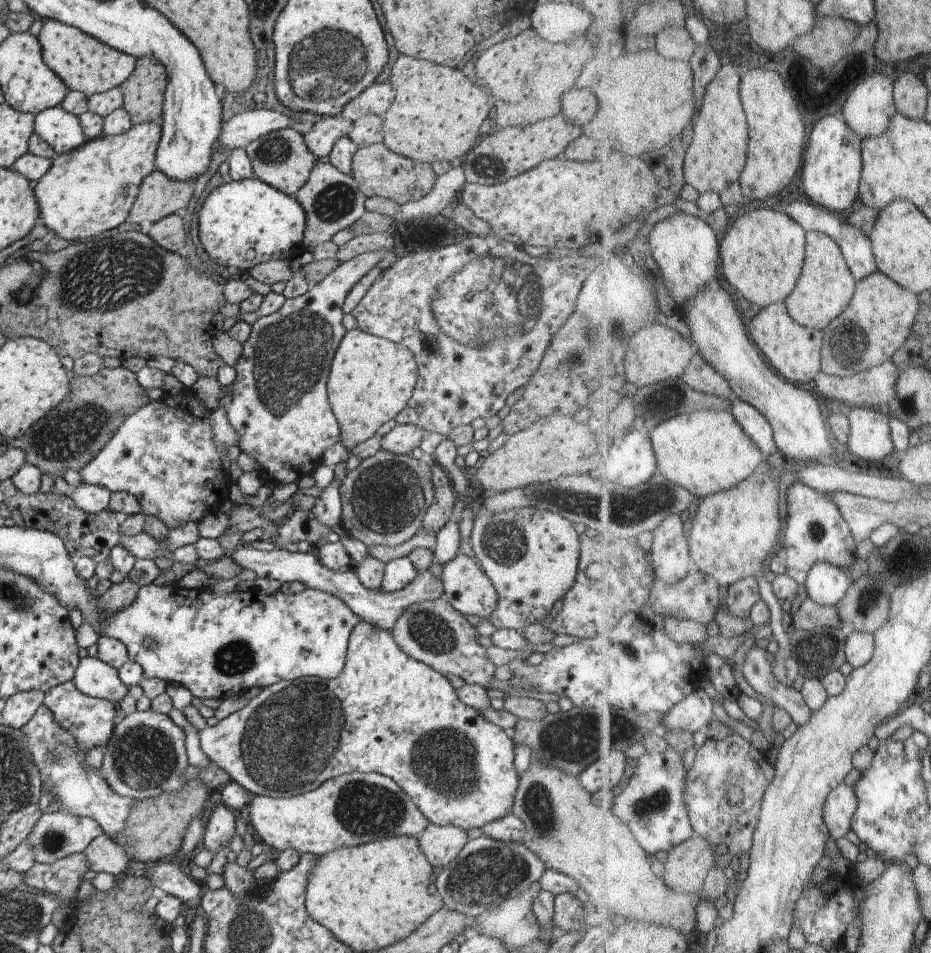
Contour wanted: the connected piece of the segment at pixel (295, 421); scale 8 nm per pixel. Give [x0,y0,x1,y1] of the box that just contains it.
[226,251,385,486]

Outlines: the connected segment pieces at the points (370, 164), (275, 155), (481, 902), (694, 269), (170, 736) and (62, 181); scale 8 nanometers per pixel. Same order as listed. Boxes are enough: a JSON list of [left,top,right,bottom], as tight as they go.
[[351,142,437,205],[245,127,318,198],[434,836,546,918],[647,211,722,305],[102,711,188,800],[33,120,160,241]]

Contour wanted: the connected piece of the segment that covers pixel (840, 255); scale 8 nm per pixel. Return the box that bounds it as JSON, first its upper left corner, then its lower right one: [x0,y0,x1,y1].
[786,230,861,331]

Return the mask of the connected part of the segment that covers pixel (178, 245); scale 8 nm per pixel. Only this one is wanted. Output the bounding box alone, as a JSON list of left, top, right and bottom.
[147,213,185,253]

